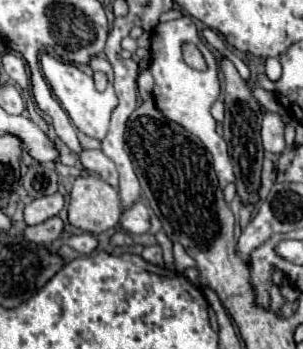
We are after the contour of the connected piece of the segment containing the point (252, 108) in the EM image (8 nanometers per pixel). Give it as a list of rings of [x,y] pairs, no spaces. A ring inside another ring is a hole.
[[[231,60],[221,62],[221,70],[225,76],[225,120],[223,120],[223,136],[229,146],[229,156],[233,158],[233,170],[235,170],[235,186],[237,196],[243,206],[255,206],[259,204],[259,188],[261,188],[261,168],[263,168],[263,146],[261,146],[261,112],[259,104],[255,102],[251,90],[247,88],[245,80],[239,76],[237,68],[231,64]]]

